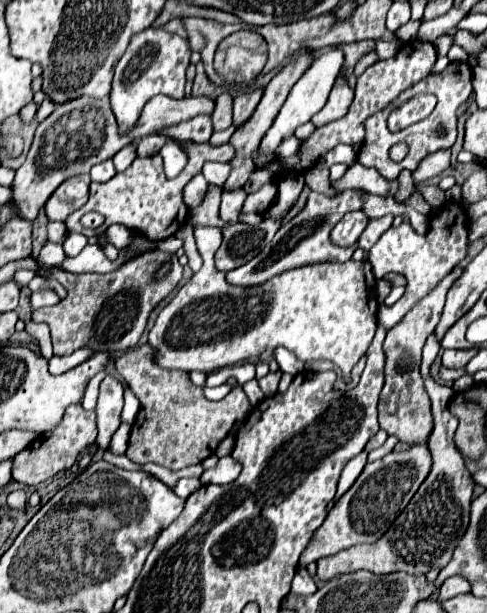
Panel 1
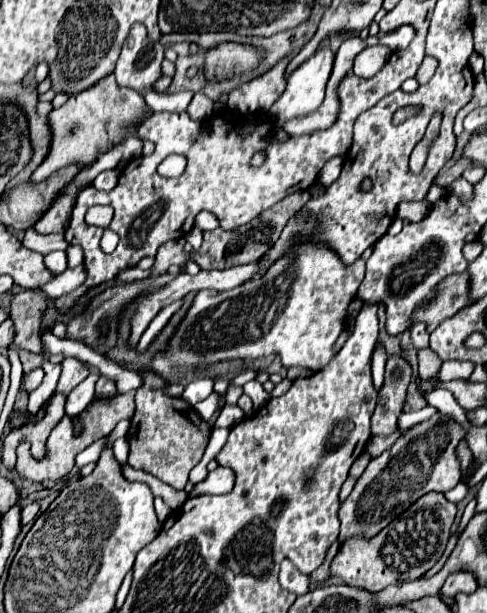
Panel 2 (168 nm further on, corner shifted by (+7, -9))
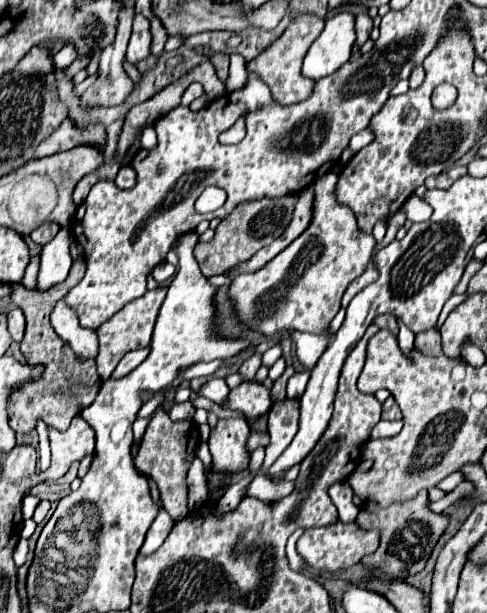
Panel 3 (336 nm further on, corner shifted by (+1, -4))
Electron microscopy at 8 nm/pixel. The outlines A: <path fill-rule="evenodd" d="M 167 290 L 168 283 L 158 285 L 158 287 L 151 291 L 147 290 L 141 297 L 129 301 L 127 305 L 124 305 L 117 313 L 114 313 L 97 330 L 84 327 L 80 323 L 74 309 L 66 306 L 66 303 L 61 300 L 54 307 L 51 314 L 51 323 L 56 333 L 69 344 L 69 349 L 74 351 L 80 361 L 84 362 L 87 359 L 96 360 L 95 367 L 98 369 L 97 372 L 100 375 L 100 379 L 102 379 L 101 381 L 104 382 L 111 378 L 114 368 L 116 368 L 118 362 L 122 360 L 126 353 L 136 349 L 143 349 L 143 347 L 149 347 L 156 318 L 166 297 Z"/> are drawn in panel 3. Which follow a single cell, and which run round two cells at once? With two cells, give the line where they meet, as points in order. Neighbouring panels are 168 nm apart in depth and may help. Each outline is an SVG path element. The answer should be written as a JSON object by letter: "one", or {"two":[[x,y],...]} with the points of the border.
{"A":{"two":[[96,330],[98,350],[95,358]]}}

